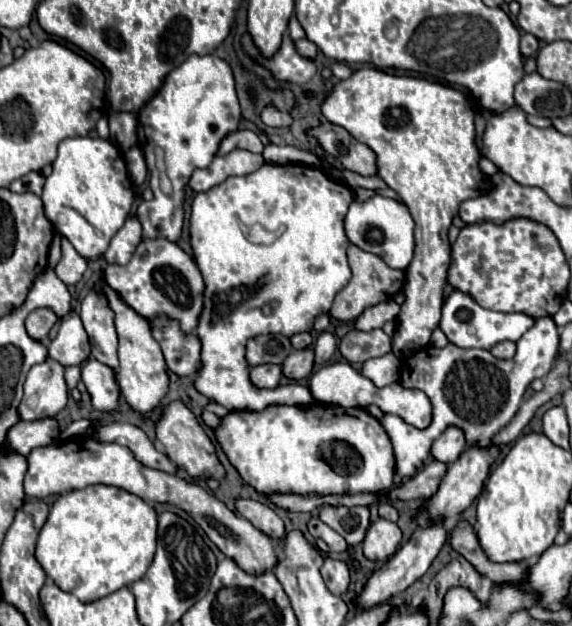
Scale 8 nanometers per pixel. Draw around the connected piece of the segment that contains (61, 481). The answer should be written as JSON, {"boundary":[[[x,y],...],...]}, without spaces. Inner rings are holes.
{"boundary":[[[77,435],[33,449],[27,455],[27,463],[29,467],[25,473],[25,493],[31,499],[45,499],[49,495],[61,495],[65,491],[99,483],[121,487],[149,503],[169,503],[187,511],[189,517],[201,529],[205,529],[207,537],[247,573],[263,573],[265,569],[273,569],[277,565],[277,543],[273,543],[265,533],[255,529],[241,515],[235,515],[231,509],[227,509],[211,491],[203,489],[197,483],[187,483],[177,475],[145,467],[135,459],[133,451],[123,445],[105,443],[91,435]]]}

